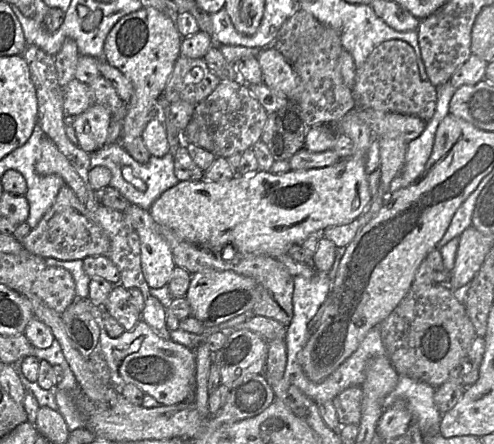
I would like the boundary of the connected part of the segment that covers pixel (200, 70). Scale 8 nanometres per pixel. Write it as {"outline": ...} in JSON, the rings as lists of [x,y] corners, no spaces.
{"outline":[[[180,56],[164,89],[169,102],[185,101],[197,105],[208,97],[222,81],[211,72],[204,58]]]}

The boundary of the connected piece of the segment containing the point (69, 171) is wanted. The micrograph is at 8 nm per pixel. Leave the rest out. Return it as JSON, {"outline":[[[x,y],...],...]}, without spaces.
{"outline":[[[45,135],[41,140],[42,154],[35,164],[35,171],[41,176],[56,174],[73,189],[85,205],[89,197],[90,184],[86,184],[74,169],[67,157],[58,149],[55,142]]]}

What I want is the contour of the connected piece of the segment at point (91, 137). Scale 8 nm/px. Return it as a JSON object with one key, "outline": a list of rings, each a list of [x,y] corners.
{"outline":[[[97,103],[75,116],[73,126],[78,146],[88,153],[102,149],[106,145],[111,118],[110,111]]]}

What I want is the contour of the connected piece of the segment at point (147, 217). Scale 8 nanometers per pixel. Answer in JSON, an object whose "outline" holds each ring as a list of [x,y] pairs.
{"outline":[[[131,204],[123,212],[140,237],[141,266],[147,284],[150,288],[162,288],[176,267],[168,242],[147,210]]]}

